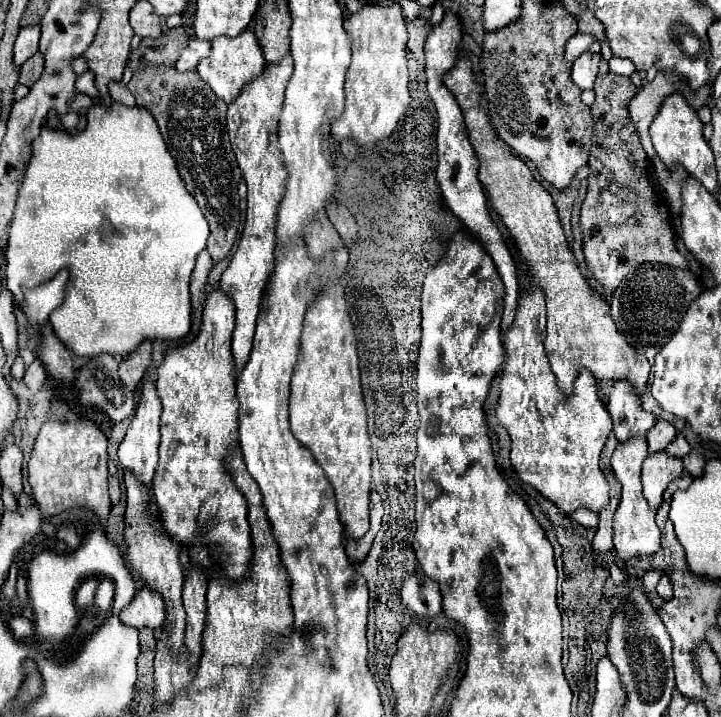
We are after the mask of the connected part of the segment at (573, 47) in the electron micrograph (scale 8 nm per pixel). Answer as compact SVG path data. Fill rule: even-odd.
M574 34L574 38L570 38L568 42L566 42L566 48L564 48L564 60L566 60L566 64L568 64L568 68L572 66L572 62L582 54L582 52L586 52L588 48L590 48L590 44L594 42L594 36L590 36L590 34Z

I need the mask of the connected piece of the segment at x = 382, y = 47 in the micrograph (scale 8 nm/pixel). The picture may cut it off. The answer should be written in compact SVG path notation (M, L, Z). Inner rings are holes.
M398 2L388 6L365 5L358 14L344 22L352 38L352 66L346 72L346 108L332 124L336 140L350 138L358 146L376 144L392 134L398 120L406 114L410 104L408 68L406 68L406 24Z

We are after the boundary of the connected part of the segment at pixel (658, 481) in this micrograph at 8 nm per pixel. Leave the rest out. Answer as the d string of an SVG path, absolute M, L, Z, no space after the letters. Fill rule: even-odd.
M666 452L650 454L642 464L642 484L644 484L644 496L648 500L648 506L652 510L660 508L662 494L668 488L672 480L684 474L682 460L668 456Z

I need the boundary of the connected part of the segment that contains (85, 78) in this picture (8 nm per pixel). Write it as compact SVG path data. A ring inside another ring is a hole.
M86 70L86 72L82 72L82 74L78 76L78 80L76 80L76 90L82 92L82 94L88 94L88 96L96 96L96 94L98 94L98 90L96 90L96 86L94 86L94 74L92 74L90 70Z

